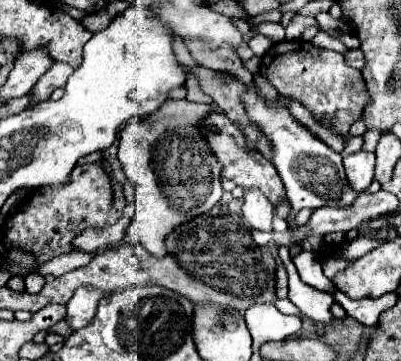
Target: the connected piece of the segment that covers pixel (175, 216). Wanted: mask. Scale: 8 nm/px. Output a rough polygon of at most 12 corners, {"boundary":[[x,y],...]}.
{"boundary":[[167,99],[119,131],[137,191],[123,241],[151,255],[219,203],[221,165],[199,131],[215,109]]}

